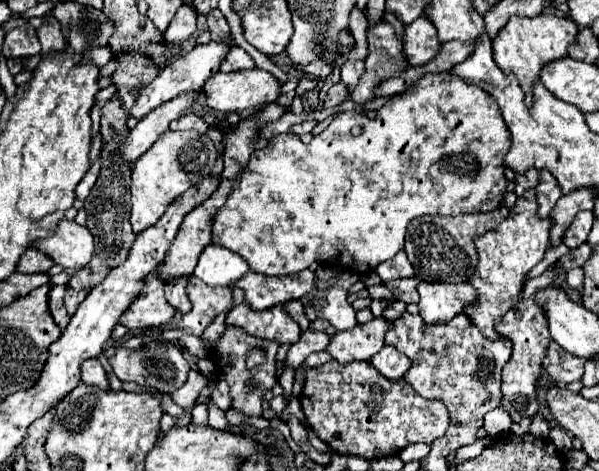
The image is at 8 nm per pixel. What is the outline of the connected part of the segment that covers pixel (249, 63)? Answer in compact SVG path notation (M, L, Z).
M235 46L231 54L227 54L227 58L221 62L221 72L237 72L247 68L255 68L255 60L239 46Z

